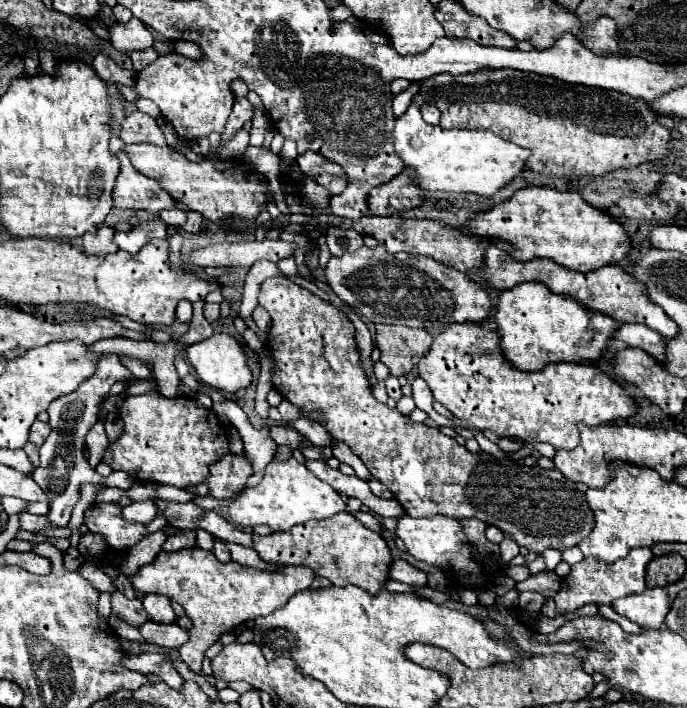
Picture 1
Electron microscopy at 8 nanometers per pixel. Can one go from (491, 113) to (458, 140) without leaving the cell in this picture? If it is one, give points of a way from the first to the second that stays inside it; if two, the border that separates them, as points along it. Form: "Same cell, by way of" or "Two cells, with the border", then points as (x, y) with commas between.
Two cells, with the border (442, 125), (445, 130), (485, 129), (506, 141), (511, 141), (516, 145), (529, 149), (531, 155), (527, 162), (527, 169)

